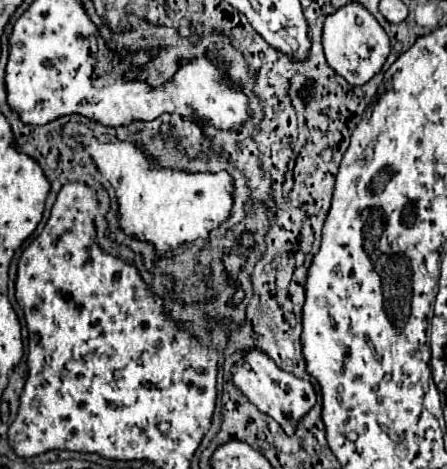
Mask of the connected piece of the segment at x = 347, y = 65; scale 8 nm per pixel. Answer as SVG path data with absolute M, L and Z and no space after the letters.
M356 2L340 8L326 18L322 44L330 68L340 74L350 86L364 86L366 82L370 82L382 70L390 54L390 40L384 28L364 6Z

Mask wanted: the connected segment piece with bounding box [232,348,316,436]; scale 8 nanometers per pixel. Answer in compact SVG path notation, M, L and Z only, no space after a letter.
M248 350L244 354L244 358L234 366L234 384L244 392L244 396L264 414L268 414L270 418L274 418L280 428L292 436L300 424L300 420L314 408L316 404L316 392L314 386L306 380L296 378L294 374L288 374L284 370L280 370L264 352L258 350Z

